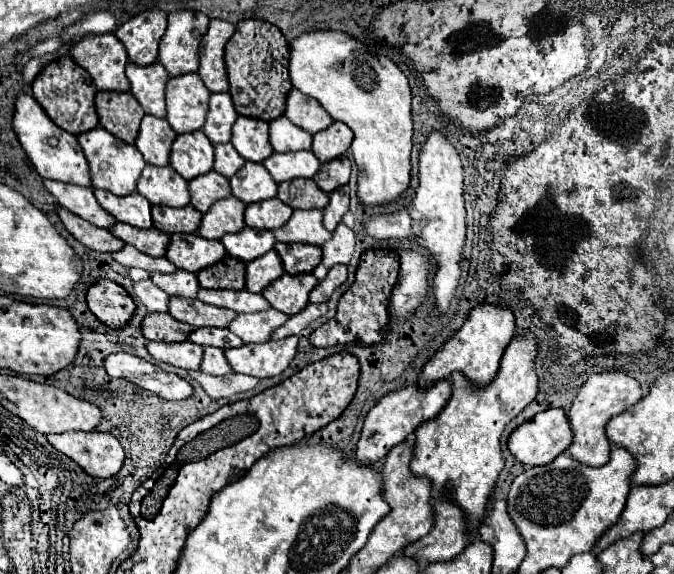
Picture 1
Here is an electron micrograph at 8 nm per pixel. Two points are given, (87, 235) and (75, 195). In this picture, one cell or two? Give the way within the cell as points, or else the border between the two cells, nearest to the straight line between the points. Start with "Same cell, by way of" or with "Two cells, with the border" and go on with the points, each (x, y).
Two cells, with the border (56, 203), (59, 203), (63, 208), (80, 216), (82, 219), (88, 220), (91, 224), (99, 226), (99, 228), (109, 229)

